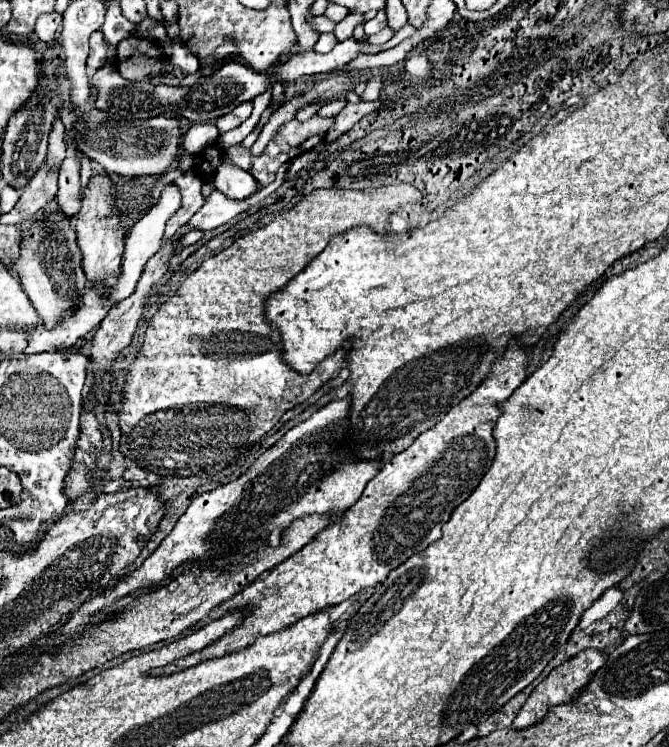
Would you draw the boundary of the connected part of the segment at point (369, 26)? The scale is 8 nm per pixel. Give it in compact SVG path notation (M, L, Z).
M382 8L382 10L376 12L374 18L370 18L370 20L364 22L364 32L366 32L366 36L372 36L372 34L380 32L380 30L386 26L386 22L388 22L388 18L386 18L386 8Z

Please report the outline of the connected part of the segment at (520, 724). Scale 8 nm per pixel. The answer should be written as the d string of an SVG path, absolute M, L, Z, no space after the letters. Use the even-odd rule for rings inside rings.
M586 648L582 652L578 652L576 656L572 656L570 660L562 662L558 668L554 668L534 690L532 694L528 696L528 700L524 702L524 706L520 708L518 716L514 718L512 722L512 728L528 728L532 722L540 722L540 718L548 712L550 706L554 704L562 704L564 698L570 698L572 694L576 694L576 690L580 690L580 686L584 686L584 682L588 682L588 678L600 668L604 666L606 662L606 656L602 650L596 650L596 648Z

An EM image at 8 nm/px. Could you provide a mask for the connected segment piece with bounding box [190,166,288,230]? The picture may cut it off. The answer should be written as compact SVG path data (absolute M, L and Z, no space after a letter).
M282 166L278 170L278 178L270 184L270 186L264 186L262 190L256 190L254 194L250 194L248 198L244 200L232 200L228 198L226 194L222 194L220 190L214 190L208 198L206 198L206 204L202 206L200 212L196 212L192 218L190 218L190 226L192 228L198 228L198 230L214 230L230 220L234 220L238 214L246 212L248 208L260 204L264 198L268 198L284 180L284 172L286 172L288 166Z

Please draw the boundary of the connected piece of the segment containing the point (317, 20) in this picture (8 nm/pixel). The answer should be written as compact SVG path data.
M308 12L308 24L318 32L318 34L322 34L322 32L332 32L334 30L334 22L332 20L328 20L324 14L320 14L320 16L314 16L314 14L310 14Z

